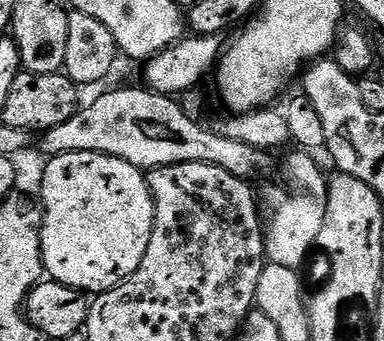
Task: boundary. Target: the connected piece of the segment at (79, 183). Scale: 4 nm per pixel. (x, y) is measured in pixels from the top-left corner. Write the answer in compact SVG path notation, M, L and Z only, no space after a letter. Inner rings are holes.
M73 152L72 154L60 154L51 156L45 161L46 169L42 172L42 266L45 275L55 280L57 284L63 284L69 288L76 288L83 294L97 294L106 292L118 284L124 283L140 266L144 258L144 250L148 250L148 238L152 238L152 226L154 225L154 199L150 193L150 187L146 181L146 172L141 168L132 166L115 156L100 154L99 152Z

